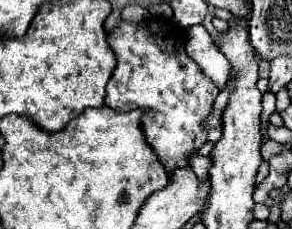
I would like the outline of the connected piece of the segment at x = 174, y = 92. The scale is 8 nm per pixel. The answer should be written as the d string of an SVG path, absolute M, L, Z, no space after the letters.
M147 18L147 22L141 22L141 24L121 20L111 32L107 32L107 42L117 56L117 66L113 70L111 80L107 82L105 104L117 112L147 108L141 118L141 130L143 130L143 136L147 138L147 144L163 162L165 170L189 166L187 154L195 154L197 148L203 146L207 136L203 122L211 114L213 102L219 94L219 88L215 86L215 82L207 78L201 72L201 68L187 56L185 44L181 44L185 40L187 40L187 30L181 28L179 22L171 18Z

